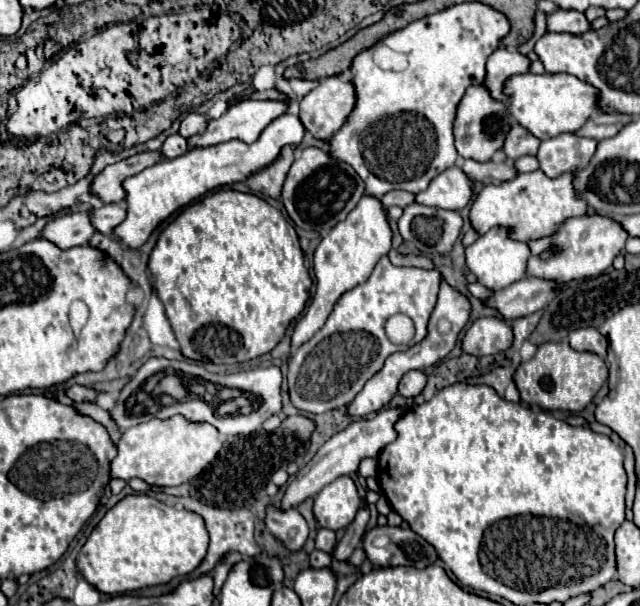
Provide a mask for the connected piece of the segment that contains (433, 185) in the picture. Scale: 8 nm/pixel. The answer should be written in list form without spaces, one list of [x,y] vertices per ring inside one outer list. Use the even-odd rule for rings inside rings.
[[[452,167],[436,175],[424,191],[416,193],[416,203],[460,211],[470,203],[472,195],[472,181],[464,177],[460,167]]]

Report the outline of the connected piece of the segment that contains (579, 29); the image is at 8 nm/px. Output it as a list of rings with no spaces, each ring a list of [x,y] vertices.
[[[562,9],[554,11],[546,19],[546,29],[550,33],[572,33],[580,35],[590,29],[590,23],[586,21],[584,13],[564,13]]]

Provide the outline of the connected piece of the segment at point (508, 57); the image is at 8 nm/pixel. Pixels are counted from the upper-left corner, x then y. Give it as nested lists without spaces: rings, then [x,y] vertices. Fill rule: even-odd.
[[[496,49],[486,63],[486,77],[484,77],[484,87],[488,91],[488,95],[496,101],[504,101],[504,93],[502,93],[502,85],[504,79],[508,79],[510,75],[518,75],[518,73],[528,73],[530,61],[528,57],[520,55],[518,51],[506,51],[506,49]]]

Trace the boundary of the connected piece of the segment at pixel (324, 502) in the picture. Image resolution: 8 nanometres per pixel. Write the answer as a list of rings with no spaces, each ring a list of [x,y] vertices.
[[[344,475],[322,487],[314,499],[314,515],[320,527],[338,531],[352,523],[360,505],[362,501],[354,481]]]

